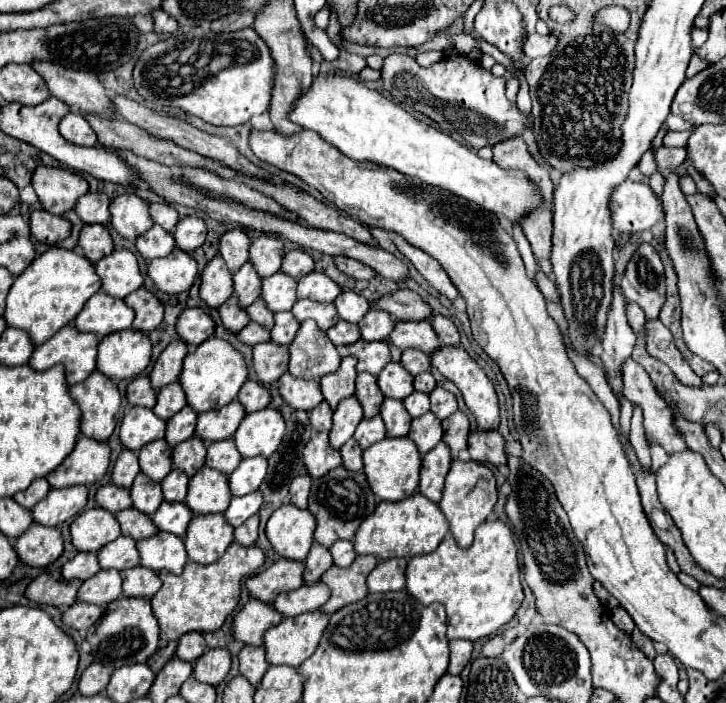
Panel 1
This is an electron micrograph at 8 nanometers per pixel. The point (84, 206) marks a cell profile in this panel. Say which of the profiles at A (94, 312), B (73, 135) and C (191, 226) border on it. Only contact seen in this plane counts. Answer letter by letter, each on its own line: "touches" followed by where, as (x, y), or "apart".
A: apart
B: apart
C: apart

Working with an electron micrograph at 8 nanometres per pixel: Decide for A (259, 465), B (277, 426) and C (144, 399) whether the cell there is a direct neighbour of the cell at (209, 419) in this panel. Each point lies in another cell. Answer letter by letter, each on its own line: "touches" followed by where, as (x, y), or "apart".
A: apart
B: touches (238, 426)
C: apart

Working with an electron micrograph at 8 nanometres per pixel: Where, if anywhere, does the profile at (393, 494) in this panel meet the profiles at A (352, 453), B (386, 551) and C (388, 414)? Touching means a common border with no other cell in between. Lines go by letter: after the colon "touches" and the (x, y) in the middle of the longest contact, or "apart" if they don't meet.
A: touches (361, 460)
B: touches (396, 500)
C: touches (395, 437)

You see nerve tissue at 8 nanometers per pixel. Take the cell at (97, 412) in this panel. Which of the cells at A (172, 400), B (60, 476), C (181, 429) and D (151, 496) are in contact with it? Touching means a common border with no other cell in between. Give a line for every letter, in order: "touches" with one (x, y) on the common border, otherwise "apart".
A: apart
B: touches (92, 438)
C: apart
D: apart

